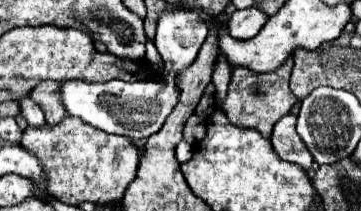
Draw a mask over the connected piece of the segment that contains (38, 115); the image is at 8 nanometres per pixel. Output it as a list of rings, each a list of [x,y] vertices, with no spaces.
[[[23,97],[19,101],[21,105],[21,115],[27,119],[29,127],[43,127],[45,125],[45,115],[37,103],[33,103],[29,97]]]

